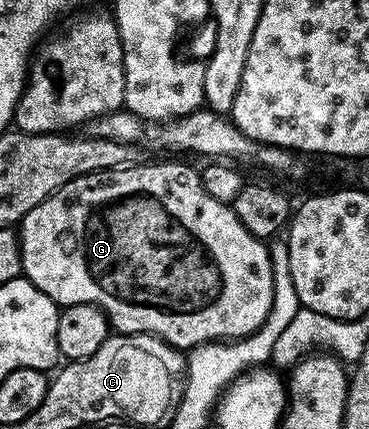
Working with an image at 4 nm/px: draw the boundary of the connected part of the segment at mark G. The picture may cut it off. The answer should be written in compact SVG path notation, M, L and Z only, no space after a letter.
M156 161L153 165L141 163L128 165L124 169L98 171L85 177L74 179L63 185L56 193L52 193L34 211L30 211L20 221L18 236L20 238L20 258L22 273L38 291L42 291L57 306L90 303L108 314L109 326L117 333L149 333L161 337L168 345L181 351L193 349L196 345L220 343L225 339L248 337L262 327L266 315L274 301L274 271L272 270L272 254L269 246L261 238L250 235L246 227L242 227L242 219L234 215L231 205L218 203L218 199L210 199L206 187L202 187L199 172L180 161Z

